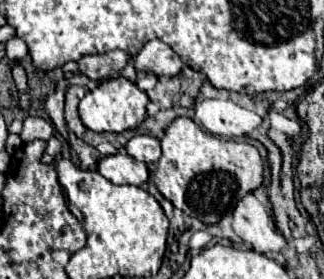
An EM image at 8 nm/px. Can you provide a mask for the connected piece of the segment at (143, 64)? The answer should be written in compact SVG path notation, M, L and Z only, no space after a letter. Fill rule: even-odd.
M159 39L149 41L143 51L133 57L133 65L137 71L145 71L155 77L177 77L183 69L181 57Z

